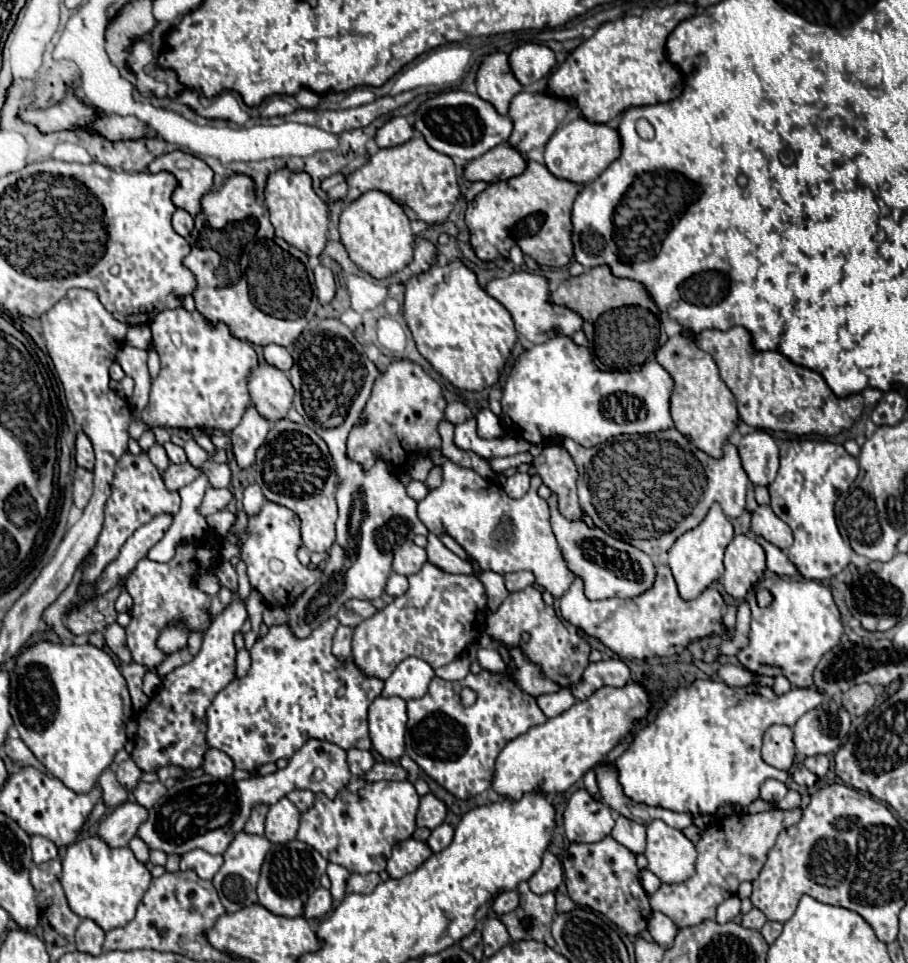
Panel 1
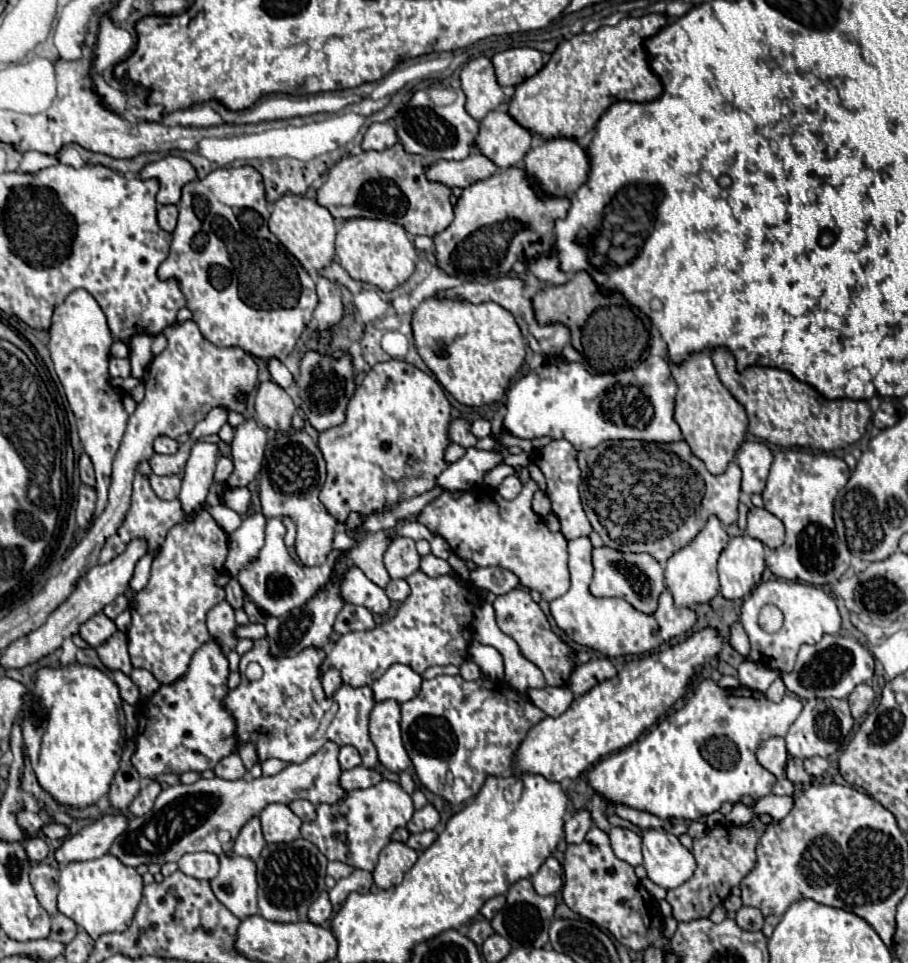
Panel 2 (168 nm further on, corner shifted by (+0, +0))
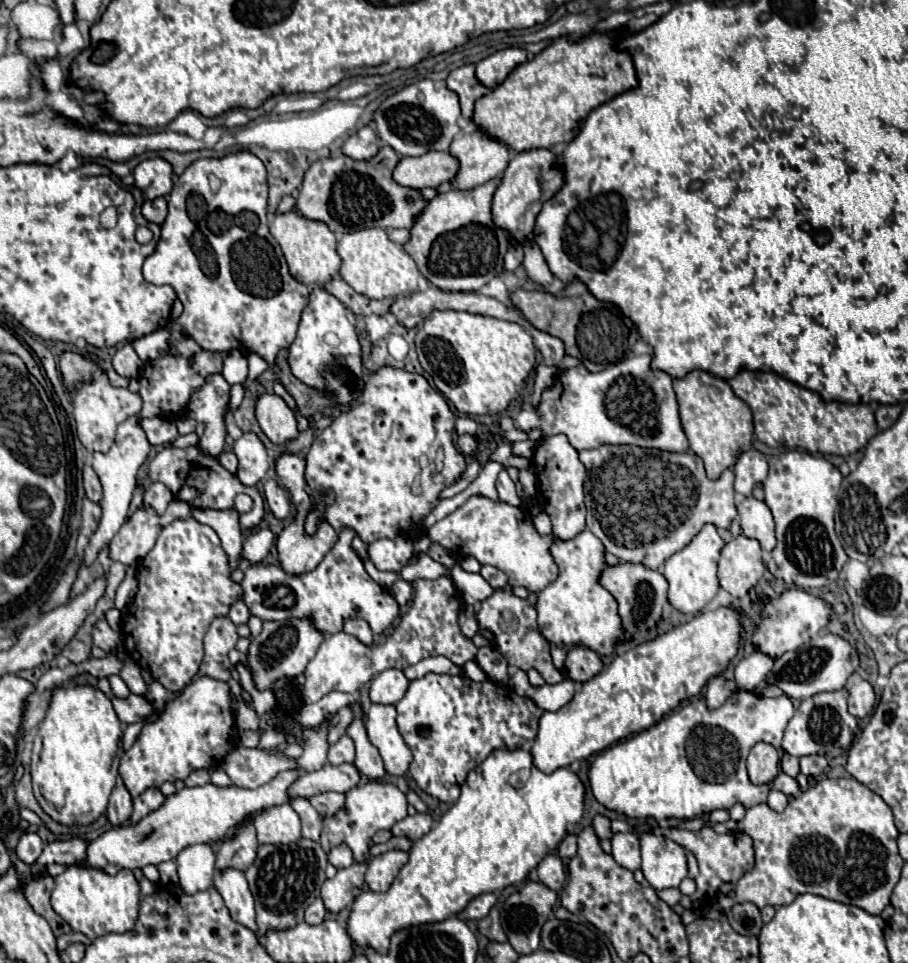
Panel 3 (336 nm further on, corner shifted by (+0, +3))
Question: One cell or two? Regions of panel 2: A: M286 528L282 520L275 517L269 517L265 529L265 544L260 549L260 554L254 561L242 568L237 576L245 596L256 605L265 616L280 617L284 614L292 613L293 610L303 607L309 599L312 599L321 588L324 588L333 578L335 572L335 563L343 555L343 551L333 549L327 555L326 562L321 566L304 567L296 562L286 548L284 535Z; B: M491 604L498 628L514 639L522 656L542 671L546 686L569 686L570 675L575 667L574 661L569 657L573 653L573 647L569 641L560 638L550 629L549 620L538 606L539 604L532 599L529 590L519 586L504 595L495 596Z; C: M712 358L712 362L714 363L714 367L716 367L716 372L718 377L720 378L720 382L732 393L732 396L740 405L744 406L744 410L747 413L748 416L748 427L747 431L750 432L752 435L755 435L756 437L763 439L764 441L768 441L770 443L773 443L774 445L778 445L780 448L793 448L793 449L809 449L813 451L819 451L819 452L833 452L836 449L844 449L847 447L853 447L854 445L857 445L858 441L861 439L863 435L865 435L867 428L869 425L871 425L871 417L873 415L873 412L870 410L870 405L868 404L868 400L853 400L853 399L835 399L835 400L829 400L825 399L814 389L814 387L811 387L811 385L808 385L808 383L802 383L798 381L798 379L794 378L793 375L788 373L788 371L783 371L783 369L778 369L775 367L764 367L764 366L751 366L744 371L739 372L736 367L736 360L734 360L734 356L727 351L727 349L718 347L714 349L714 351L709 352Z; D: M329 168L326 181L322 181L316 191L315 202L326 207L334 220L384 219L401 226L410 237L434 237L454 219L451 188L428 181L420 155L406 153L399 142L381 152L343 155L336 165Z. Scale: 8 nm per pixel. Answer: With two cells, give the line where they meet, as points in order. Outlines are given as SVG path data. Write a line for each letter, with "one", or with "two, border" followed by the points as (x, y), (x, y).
A: one
B: one
C: one
D: one

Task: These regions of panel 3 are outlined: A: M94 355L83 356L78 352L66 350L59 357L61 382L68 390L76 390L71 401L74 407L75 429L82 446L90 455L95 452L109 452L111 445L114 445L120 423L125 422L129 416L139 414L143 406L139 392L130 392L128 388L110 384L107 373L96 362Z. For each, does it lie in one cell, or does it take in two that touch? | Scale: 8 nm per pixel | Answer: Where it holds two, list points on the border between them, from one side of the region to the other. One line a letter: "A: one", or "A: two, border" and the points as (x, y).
A: one

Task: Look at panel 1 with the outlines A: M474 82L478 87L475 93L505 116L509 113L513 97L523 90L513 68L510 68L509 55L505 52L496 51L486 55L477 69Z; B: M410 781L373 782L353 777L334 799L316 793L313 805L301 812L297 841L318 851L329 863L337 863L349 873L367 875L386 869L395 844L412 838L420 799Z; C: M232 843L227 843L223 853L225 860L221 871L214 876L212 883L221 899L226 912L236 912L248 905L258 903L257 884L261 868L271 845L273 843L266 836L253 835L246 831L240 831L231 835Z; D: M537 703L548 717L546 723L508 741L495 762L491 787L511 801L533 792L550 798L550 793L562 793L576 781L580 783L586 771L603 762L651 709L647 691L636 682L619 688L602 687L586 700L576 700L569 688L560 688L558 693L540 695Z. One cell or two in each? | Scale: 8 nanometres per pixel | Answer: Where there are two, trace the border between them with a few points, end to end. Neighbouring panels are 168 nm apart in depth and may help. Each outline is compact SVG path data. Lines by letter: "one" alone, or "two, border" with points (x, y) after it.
A: one
B: one
C: one
D: two, border (577, 700), (560, 714), (548, 718)

